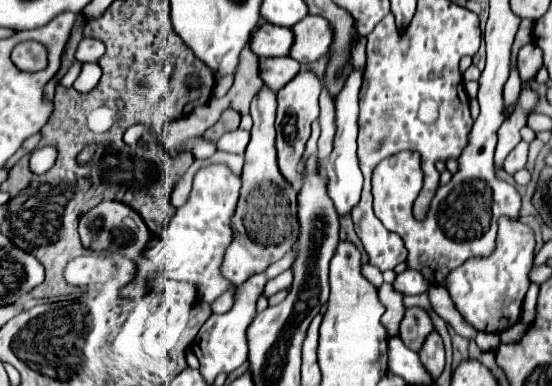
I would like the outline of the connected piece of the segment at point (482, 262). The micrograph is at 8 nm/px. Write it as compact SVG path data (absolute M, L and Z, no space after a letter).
M512 219L498 221L498 239L494 255L486 259L468 259L448 275L448 293L462 317L484 333L502 333L520 319L522 301L530 287L528 271L534 261L534 233L528 225Z

